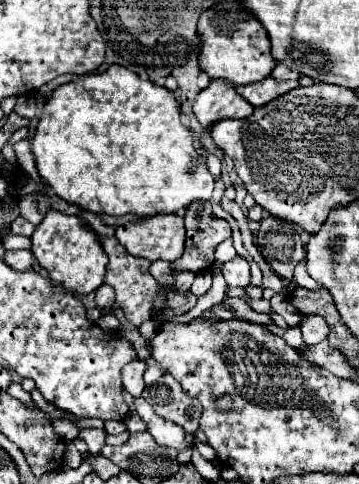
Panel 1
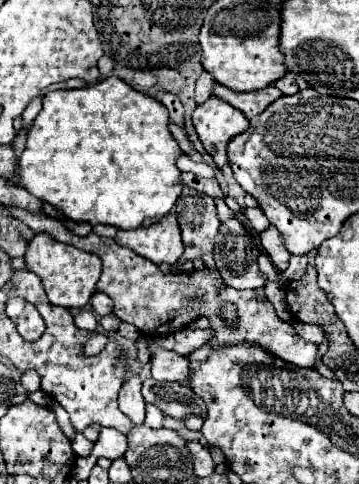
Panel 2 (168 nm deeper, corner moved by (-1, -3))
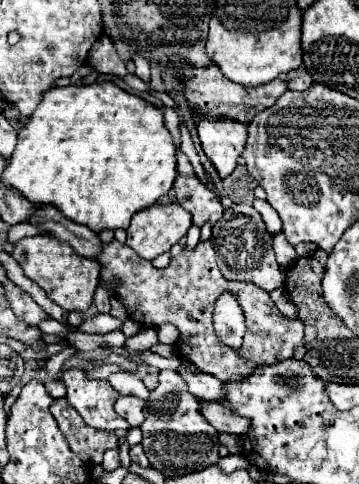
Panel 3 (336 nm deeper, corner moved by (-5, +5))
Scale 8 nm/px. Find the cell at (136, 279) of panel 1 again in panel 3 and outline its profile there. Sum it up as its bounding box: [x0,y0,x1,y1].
[100,240,304,382]

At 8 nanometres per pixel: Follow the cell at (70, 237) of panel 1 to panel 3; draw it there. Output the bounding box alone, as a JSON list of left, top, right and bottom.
[10,234,100,312]

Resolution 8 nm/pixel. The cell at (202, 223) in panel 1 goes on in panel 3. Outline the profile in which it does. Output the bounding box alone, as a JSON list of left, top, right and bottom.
[174,176,224,224]

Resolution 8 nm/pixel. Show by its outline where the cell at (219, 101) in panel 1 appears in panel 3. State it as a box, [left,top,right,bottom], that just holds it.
[198,120,246,178]

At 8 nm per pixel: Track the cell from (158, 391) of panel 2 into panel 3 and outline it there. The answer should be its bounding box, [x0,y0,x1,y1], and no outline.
[200,402,248,436]

